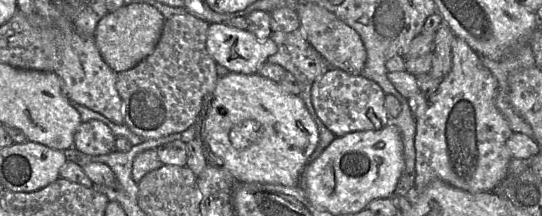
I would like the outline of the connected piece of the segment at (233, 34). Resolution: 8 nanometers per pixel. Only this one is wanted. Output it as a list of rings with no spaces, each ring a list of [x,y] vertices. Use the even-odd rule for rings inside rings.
[[[210,23],[206,48],[216,63],[230,72],[255,74],[274,55],[277,44],[271,39],[258,38],[247,29],[237,29],[226,23]]]

